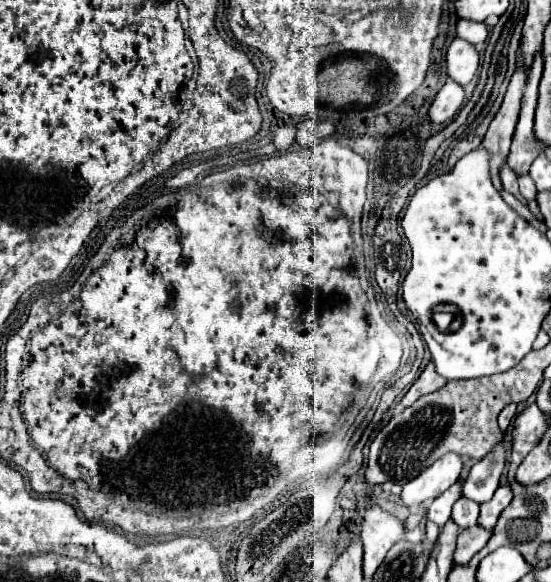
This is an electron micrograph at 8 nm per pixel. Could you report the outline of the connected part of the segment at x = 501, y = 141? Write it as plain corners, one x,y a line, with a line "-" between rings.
518,67
516,73
512,75
504,103
502,103
500,111
496,113
496,117
492,119
488,133
482,141
482,149
486,149
490,153
490,173
492,173
494,183
498,183
500,169
506,163
508,153
510,153
510,141
512,141
514,127
518,121
518,109
520,109
524,85
526,85
526,77

